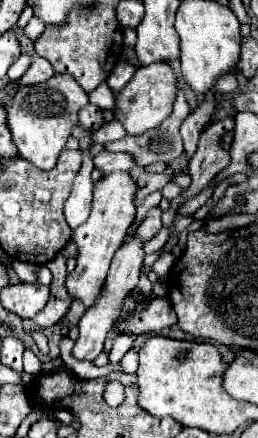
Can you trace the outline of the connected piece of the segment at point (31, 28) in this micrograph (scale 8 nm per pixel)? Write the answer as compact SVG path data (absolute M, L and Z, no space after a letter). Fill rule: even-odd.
M33 16L25 27L25 33L27 33L27 37L33 41L33 39L37 39L41 33L43 33L45 29L44 22L37 16Z

